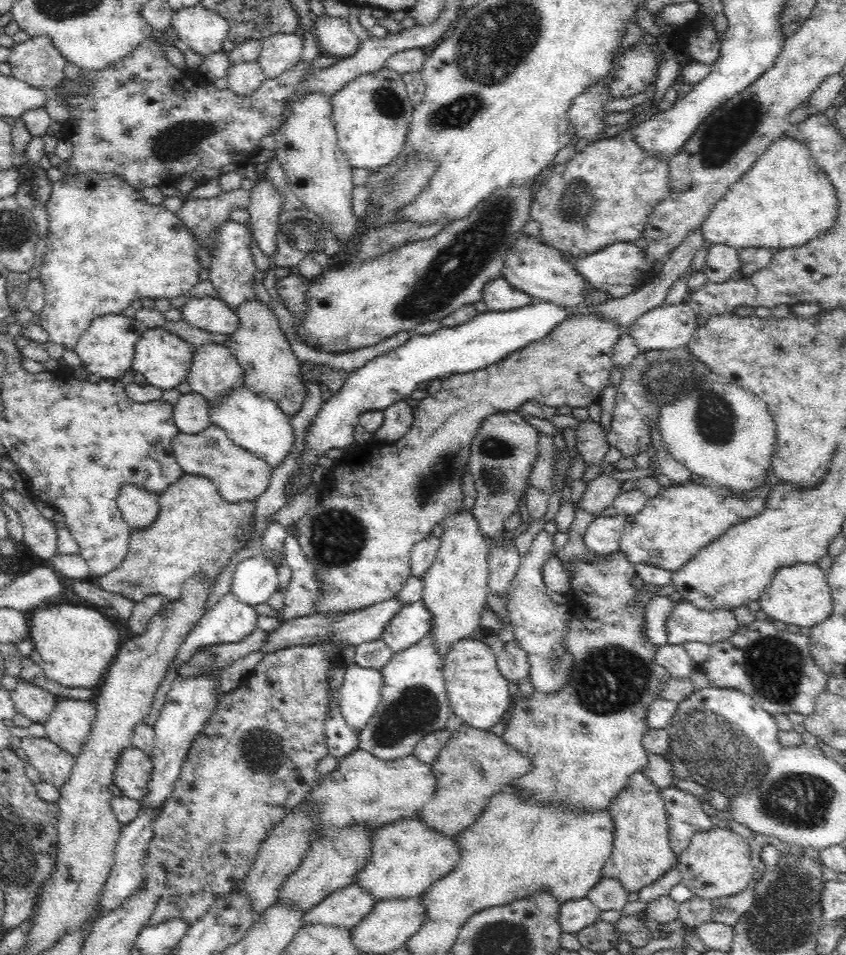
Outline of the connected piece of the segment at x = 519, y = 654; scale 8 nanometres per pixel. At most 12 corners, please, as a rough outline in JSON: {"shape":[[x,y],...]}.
{"shape":[[514,640],[491,646],[500,674],[518,684],[529,676],[526,653]]}

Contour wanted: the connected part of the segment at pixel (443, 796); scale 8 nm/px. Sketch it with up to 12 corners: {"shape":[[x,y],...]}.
{"shape":[[464,722],[432,761],[434,796],[416,818],[458,835],[534,767]]}

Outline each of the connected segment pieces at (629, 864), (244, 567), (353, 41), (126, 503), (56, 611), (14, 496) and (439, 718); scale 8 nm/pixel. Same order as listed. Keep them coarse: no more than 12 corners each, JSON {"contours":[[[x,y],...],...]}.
{"contours":[[[642,769],[609,810],[603,878],[639,892],[676,866],[660,789]],[[263,554],[237,564],[230,592],[256,607],[277,592]],[[324,14],[314,18],[323,54],[346,58],[361,41],[348,21]],[[122,486],[117,506],[130,531],[148,528],[160,510],[155,492]],[[92,607],[34,616],[32,636],[50,680],[96,688],[122,633]],[[4,490],[24,529],[21,542],[40,558],[58,548],[56,525],[39,513],[32,498]],[[432,634],[380,670],[380,704],[357,736],[404,758],[453,710]]]}

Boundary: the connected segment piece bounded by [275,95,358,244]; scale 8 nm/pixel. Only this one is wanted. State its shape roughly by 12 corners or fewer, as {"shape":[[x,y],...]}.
{"shape":[[328,96],[294,106],[275,156],[304,208],[348,244],[353,166]]}

